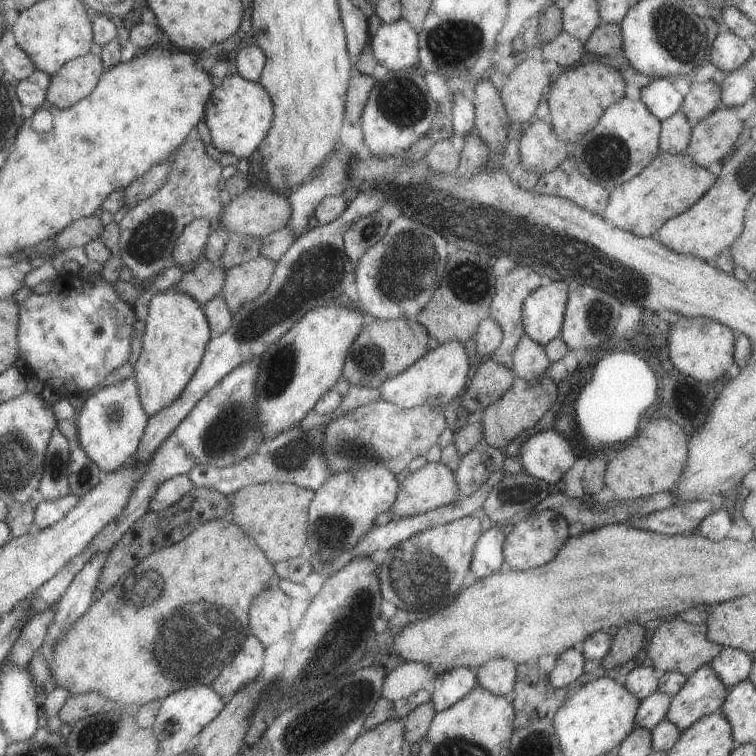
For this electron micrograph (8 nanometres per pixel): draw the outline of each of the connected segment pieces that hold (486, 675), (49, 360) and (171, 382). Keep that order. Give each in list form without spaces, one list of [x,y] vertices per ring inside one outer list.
[[[502,658],[482,664],[475,672],[477,684],[495,695],[505,696],[513,690],[517,681],[516,664]]]
[[[58,272],[52,280],[50,292],[34,293],[19,304],[18,354],[26,362],[29,374],[51,386],[54,394],[61,398],[85,391],[91,393],[108,374],[130,360],[130,344],[136,321],[134,307],[118,297],[113,283],[106,279],[97,283],[87,282],[77,273]]]
[[[176,287],[156,293],[147,310],[142,353],[133,367],[144,412],[150,418],[182,394],[213,336],[203,305],[186,293],[178,292]]]

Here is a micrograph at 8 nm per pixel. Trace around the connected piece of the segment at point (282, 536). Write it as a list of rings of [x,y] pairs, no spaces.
[[[261,482],[242,487],[230,496],[230,518],[264,550],[266,558],[274,565],[300,555],[305,555],[308,536],[307,508],[315,491],[294,483]]]

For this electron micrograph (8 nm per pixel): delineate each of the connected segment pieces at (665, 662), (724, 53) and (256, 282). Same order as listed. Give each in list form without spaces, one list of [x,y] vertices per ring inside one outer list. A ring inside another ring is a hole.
[[[672,616],[663,619],[650,638],[650,642],[644,646],[647,652],[648,662],[657,671],[662,673],[678,671],[689,677],[703,664],[710,663],[715,659],[723,646],[710,642],[707,637],[707,626],[705,624],[695,625],[680,618]]]
[[[732,31],[718,33],[712,42],[710,51],[710,62],[726,72],[732,72],[735,68],[741,67],[752,54],[752,48]]]
[[[258,254],[256,256],[253,255],[248,262],[234,265],[232,268],[226,270],[224,284],[221,288],[220,295],[223,296],[227,307],[233,315],[240,310],[242,305],[254,300],[258,295],[261,295],[266,288],[268,288],[276,265],[275,261],[268,260]]]

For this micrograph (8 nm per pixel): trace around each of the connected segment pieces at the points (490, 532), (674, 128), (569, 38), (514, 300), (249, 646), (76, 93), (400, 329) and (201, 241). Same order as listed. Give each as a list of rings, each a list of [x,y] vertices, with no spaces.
[[[493,525],[480,535],[473,552],[469,571],[475,574],[476,578],[486,578],[499,571],[502,566],[505,535],[501,526]]]
[[[676,111],[661,122],[659,150],[672,154],[684,153],[692,131],[690,121],[680,111]]]
[[[562,31],[556,38],[547,42],[539,57],[545,62],[556,62],[560,67],[574,67],[576,62],[580,61],[582,54],[585,53],[585,44],[578,40],[578,37]]]
[[[516,265],[514,269],[505,276],[497,277],[495,282],[495,293],[490,305],[489,318],[495,320],[502,327],[503,341],[496,348],[493,355],[490,357],[500,364],[506,365],[506,368],[511,369],[513,365],[513,352],[518,341],[522,338],[524,325],[522,322],[522,309],[524,301],[533,290],[539,286],[547,285],[552,282],[550,278],[539,275],[534,268],[524,265]]]
[[[247,636],[241,649],[210,686],[221,696],[231,697],[240,688],[250,684],[260,674],[266,647],[255,636]]]
[[[92,52],[69,60],[51,76],[47,104],[59,109],[75,105],[96,88],[104,71],[101,56]]]
[[[373,319],[362,327],[346,356],[341,376],[352,385],[376,388],[386,379],[404,372],[429,350],[429,334],[416,320]]]
[[[194,219],[188,223],[175,242],[172,260],[181,268],[196,262],[202,254],[208,235],[211,233],[208,219]]]

